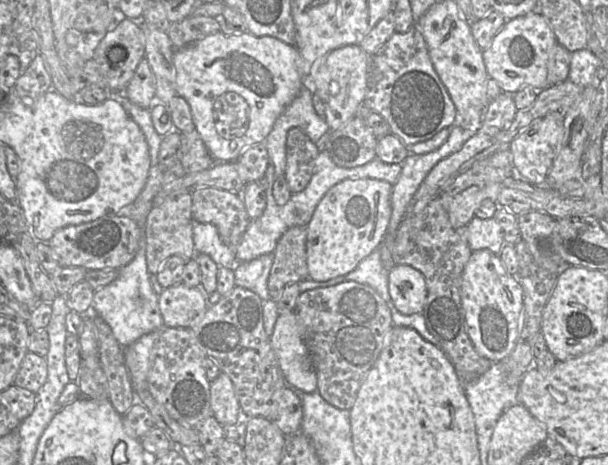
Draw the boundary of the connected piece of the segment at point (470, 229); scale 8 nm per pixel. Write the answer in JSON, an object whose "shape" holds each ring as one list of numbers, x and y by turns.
{"shape":[[474,216,466,226,466,238,472,251,487,249,497,255,505,244,501,226,494,216,489,219]]}

